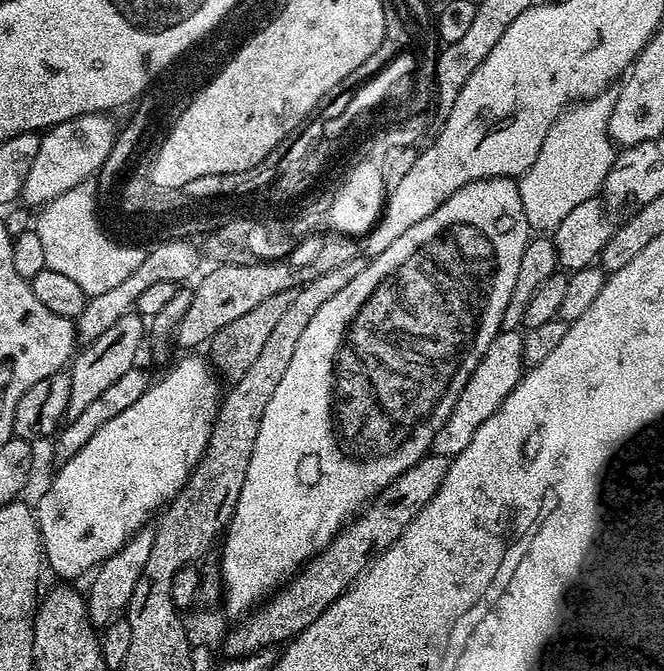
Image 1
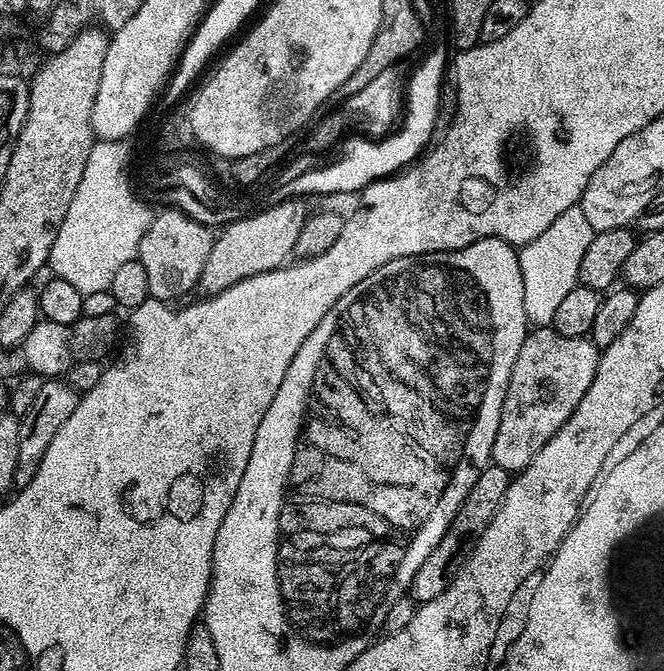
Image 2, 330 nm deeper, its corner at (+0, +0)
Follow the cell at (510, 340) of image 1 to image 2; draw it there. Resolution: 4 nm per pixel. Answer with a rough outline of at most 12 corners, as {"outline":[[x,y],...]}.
{"outline":[[551,326],[518,350],[491,463],[520,472],[574,414],[601,349]]}

